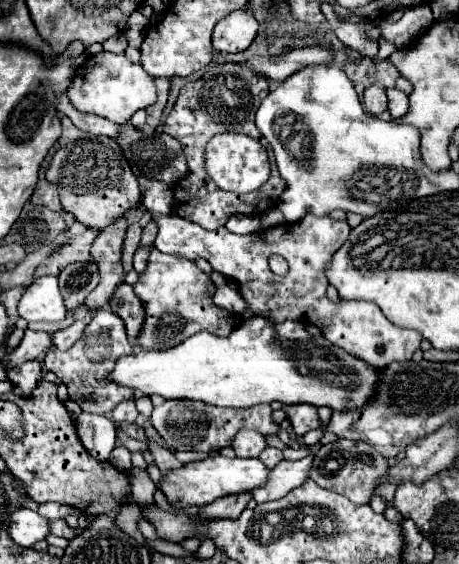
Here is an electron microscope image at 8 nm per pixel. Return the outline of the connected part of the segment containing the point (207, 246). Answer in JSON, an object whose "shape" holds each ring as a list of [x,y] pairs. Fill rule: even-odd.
{"shape":[[[178,215],[154,217],[154,221],[158,223],[156,249],[188,259],[204,257],[214,271],[220,271],[224,277],[238,281],[238,291],[250,305],[250,311],[246,311],[244,317],[262,315],[274,321],[294,319],[312,323],[316,327],[322,327],[322,335],[330,343],[366,361],[372,367],[386,367],[392,361],[410,359],[412,353],[420,347],[422,335],[418,331],[392,325],[386,317],[382,317],[382,311],[374,303],[338,301],[336,305],[326,297],[326,267],[350,233],[346,221],[306,215],[302,221],[290,223],[290,229],[288,225],[278,225],[254,235],[234,235],[226,227],[208,231],[200,225],[194,225],[192,221],[184,221]],[[274,253],[280,253],[290,263],[286,277],[278,277],[270,271],[268,257]]]}

